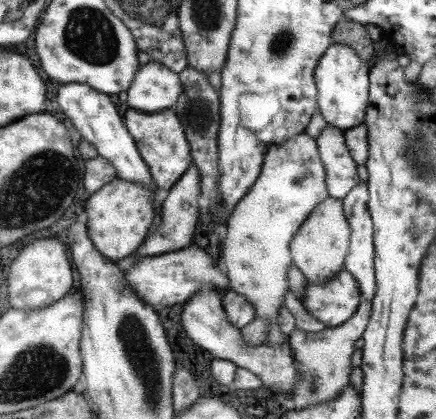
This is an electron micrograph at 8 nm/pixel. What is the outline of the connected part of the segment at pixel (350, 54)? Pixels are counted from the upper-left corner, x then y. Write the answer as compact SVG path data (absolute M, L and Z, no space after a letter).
M335 42L324 52L315 67L315 82L319 84L320 112L330 125L350 130L364 124L368 108L368 72L370 68L354 48Z

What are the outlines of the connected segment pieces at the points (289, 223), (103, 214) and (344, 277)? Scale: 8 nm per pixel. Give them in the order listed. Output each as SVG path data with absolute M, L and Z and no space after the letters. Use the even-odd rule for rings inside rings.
M300 133L284 141L284 143L272 146L264 159L263 170L258 182L253 186L244 199L236 204L232 215L227 218L228 224L224 227L220 241L220 261L226 270L230 289L244 298L250 300L250 304L256 308L255 319L262 320L270 330L270 335L265 344L276 346L289 342L290 336L284 335L279 326L280 308L284 305L284 296L290 290L288 287L288 268L293 265L291 244L296 232L307 221L308 216L330 194L327 192L327 171L324 168L322 157L319 155L318 140L310 135Z
M116 176L114 180L100 188L98 192L90 197L90 200L87 200L84 204L84 211L88 215L87 230L99 252L104 257L115 262L138 252L147 240L148 230L150 230L150 226L152 226L154 217L157 214L155 212L156 200L157 196L152 195L146 187L121 180L120 176Z
M344 269L324 285L307 283L302 304L310 315L332 328L347 323L362 300L356 278Z

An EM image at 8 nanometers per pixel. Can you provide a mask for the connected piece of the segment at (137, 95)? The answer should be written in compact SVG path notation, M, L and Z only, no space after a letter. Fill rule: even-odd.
M153 59L139 68L135 80L127 90L129 108L142 112L160 112L170 109L183 94L179 73Z

